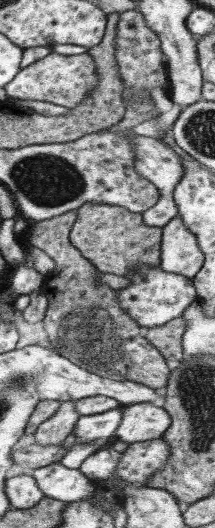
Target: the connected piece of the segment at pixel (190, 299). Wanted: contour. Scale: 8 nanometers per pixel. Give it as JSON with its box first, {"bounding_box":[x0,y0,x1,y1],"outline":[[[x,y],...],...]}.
{"bounding_box":[117,264,198,329],"outline":[[[140,264],[135,270],[128,270],[124,276],[131,280],[127,286],[117,289],[117,303],[142,329],[162,326],[173,319],[182,318],[183,311],[198,298],[191,278],[161,270],[159,265]]]}

